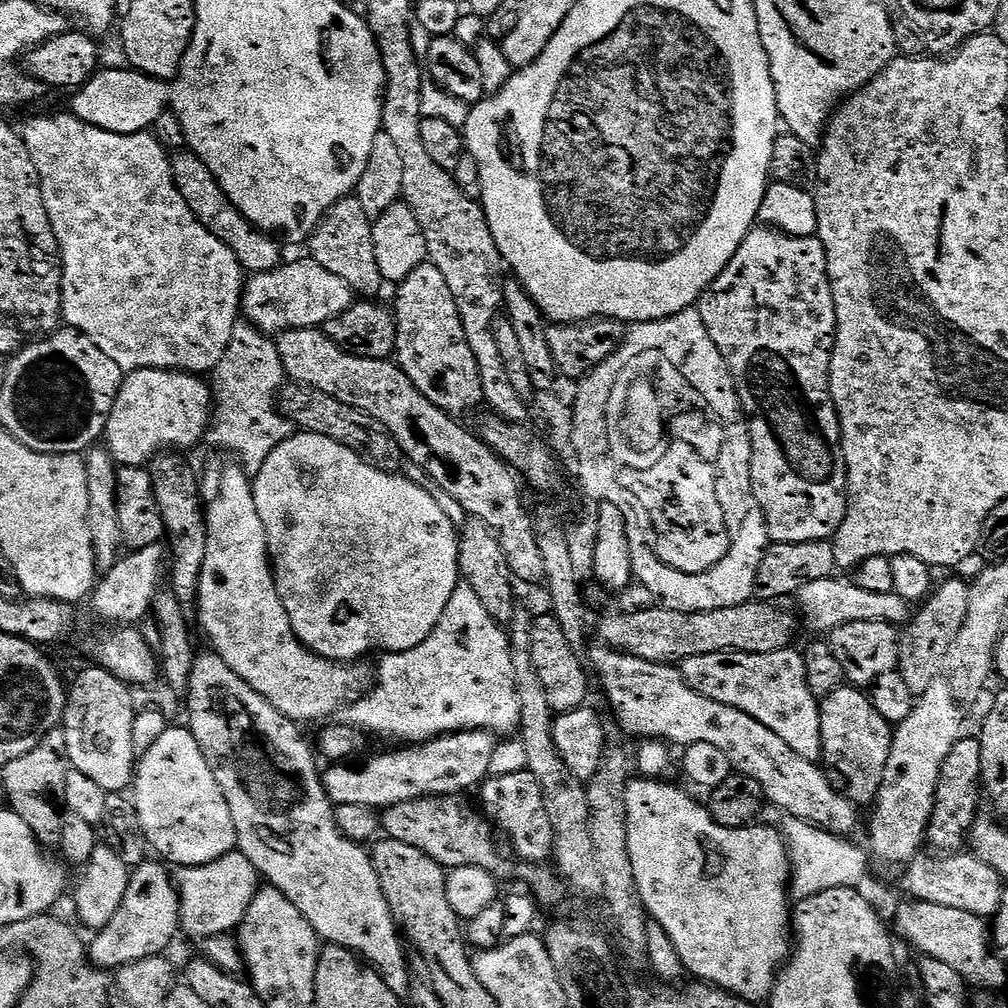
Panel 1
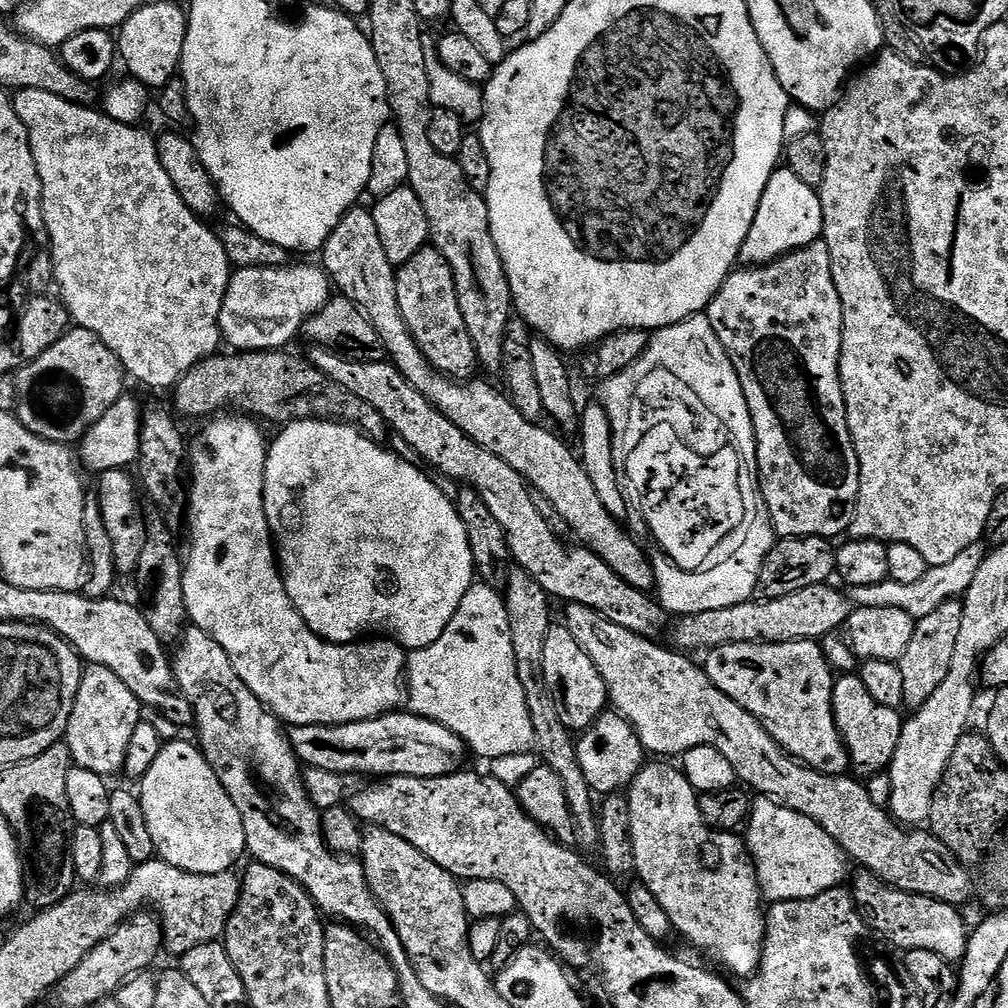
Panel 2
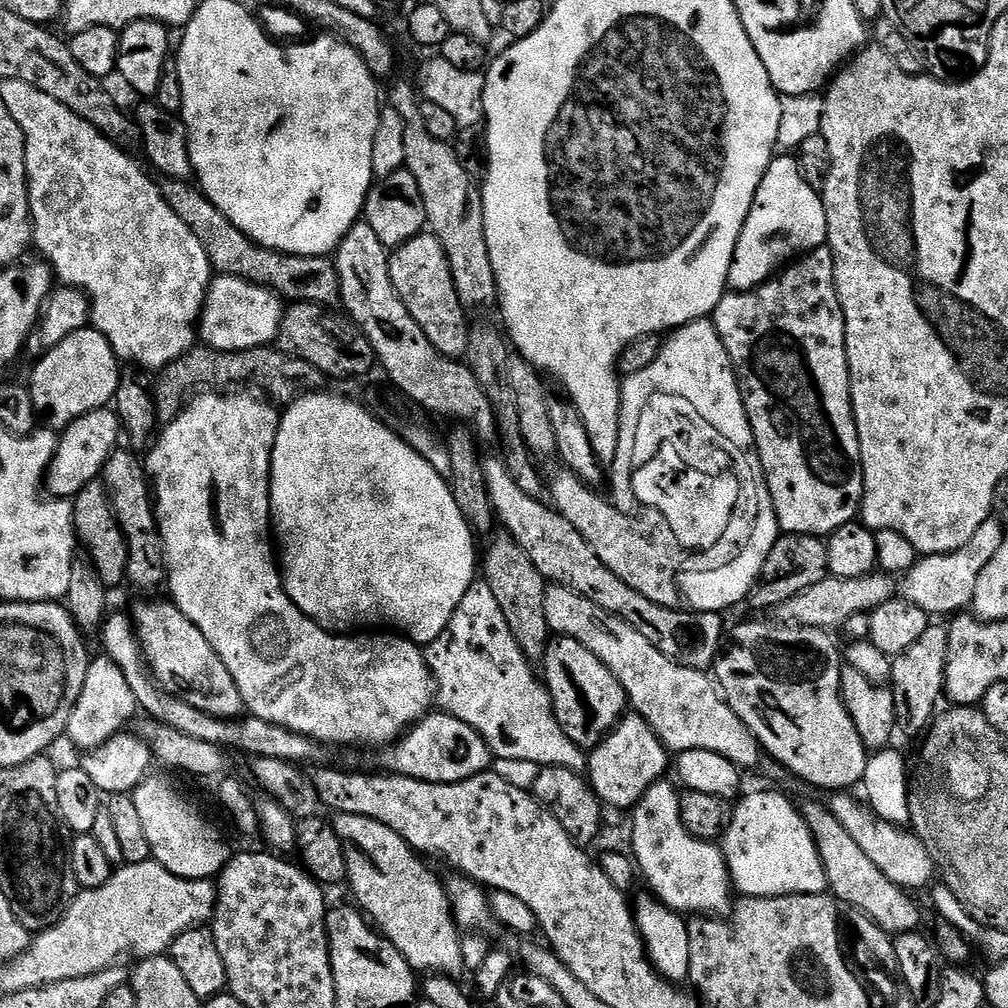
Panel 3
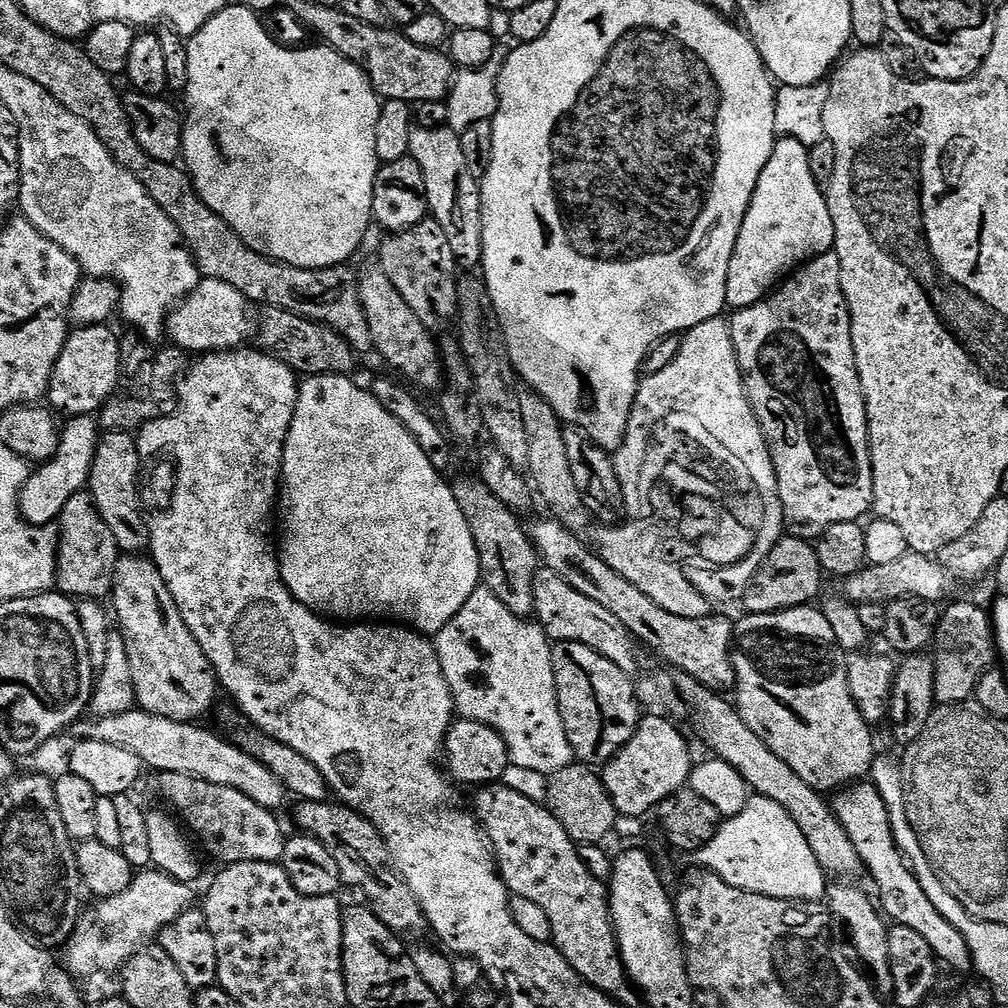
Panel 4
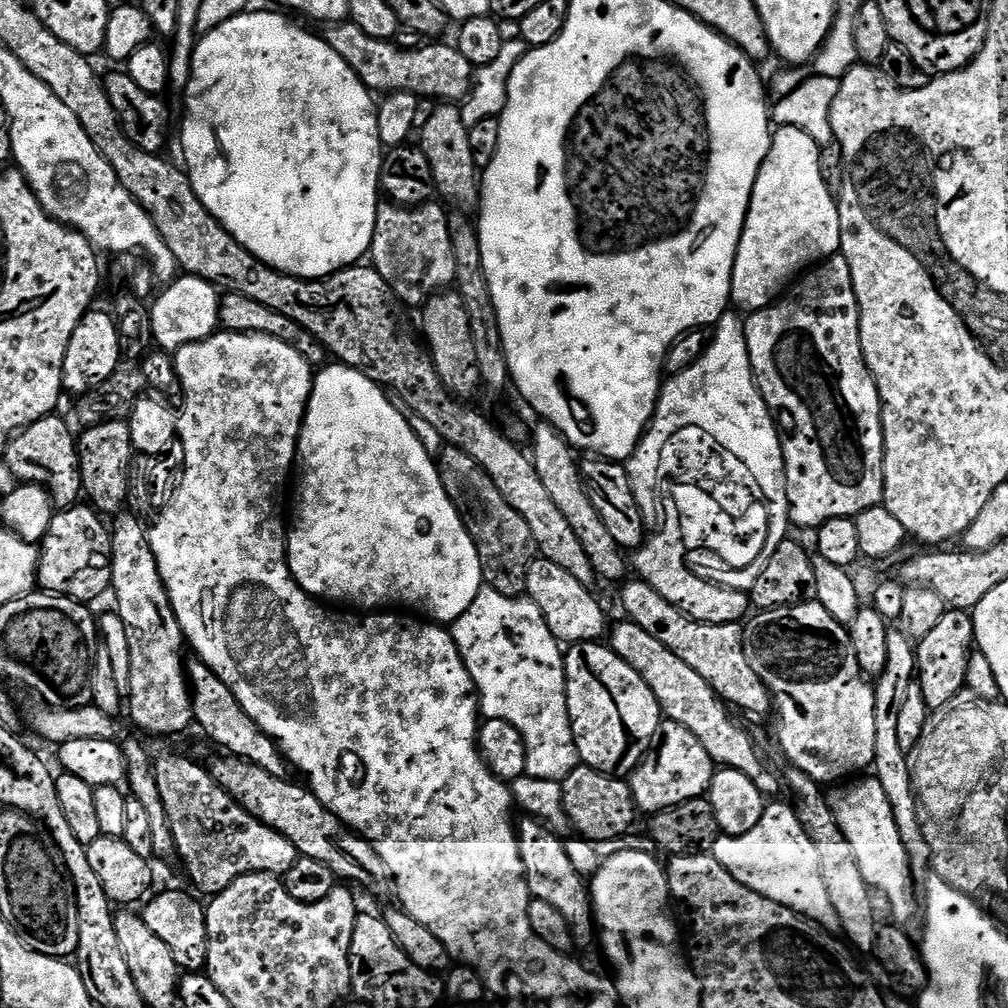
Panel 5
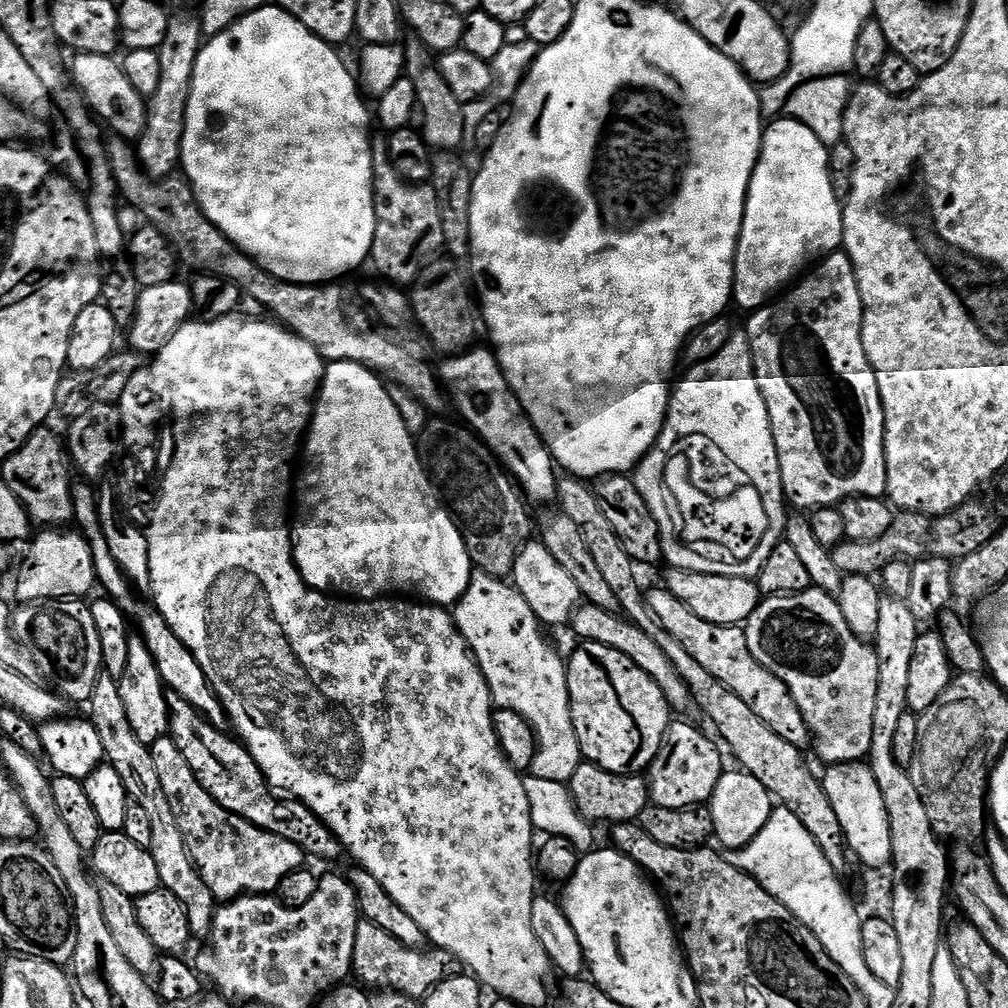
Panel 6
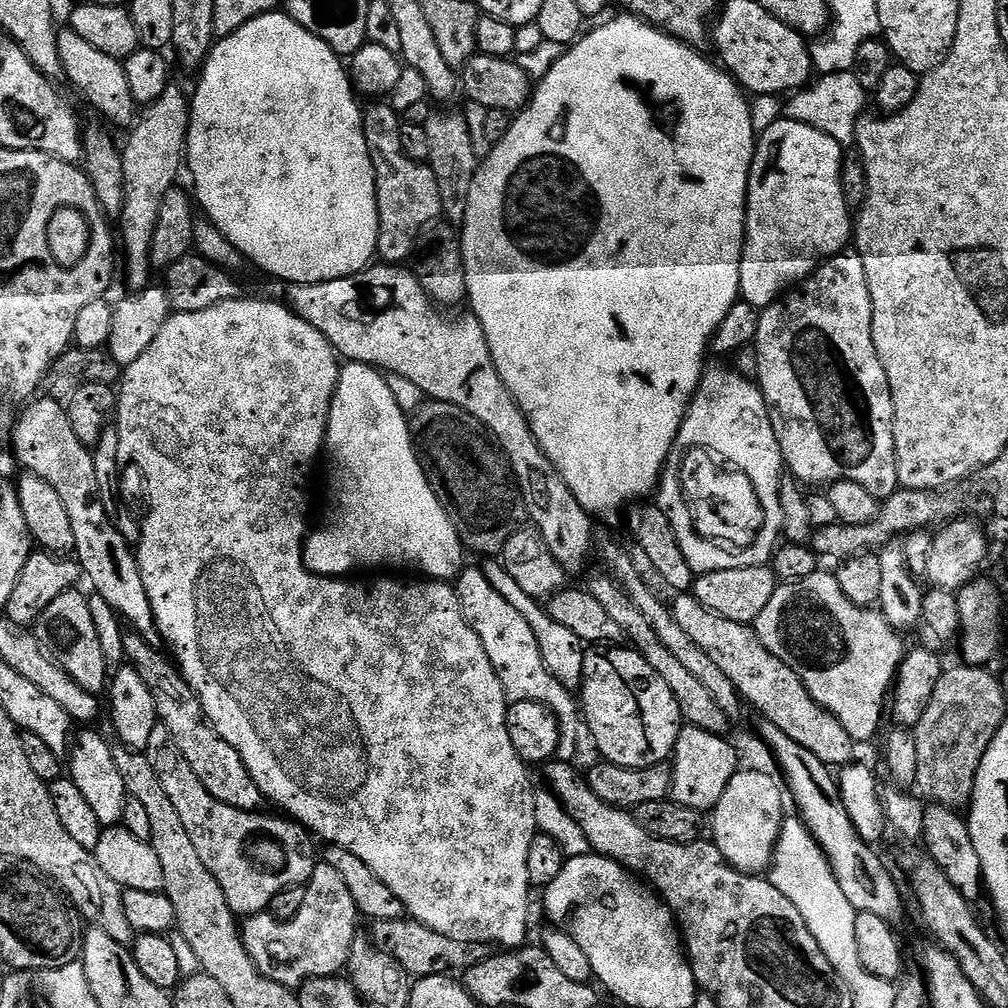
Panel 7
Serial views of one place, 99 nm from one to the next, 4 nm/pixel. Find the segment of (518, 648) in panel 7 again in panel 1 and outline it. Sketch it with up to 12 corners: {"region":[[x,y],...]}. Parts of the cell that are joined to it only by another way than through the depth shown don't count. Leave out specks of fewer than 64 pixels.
{"region":[[456,585],[343,723],[396,742],[520,726],[512,645]]}

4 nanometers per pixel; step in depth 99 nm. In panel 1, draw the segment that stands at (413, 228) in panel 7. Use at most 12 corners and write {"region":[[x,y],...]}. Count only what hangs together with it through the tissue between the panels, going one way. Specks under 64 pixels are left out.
{"region":[[438,266],[395,289],[395,363],[457,418],[484,404]]}

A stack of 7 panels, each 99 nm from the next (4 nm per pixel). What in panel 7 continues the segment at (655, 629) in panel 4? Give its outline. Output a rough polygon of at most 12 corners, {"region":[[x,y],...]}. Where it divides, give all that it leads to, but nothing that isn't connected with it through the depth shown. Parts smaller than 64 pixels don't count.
{"region":[[691,594],[674,622],[786,738],[840,770],[854,741],[802,678]]}

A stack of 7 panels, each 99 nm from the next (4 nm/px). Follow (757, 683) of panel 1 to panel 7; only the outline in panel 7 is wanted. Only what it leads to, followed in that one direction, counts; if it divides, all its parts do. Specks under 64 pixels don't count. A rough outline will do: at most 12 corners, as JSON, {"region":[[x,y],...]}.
{"region":[[831,571],[780,584],[756,637],[872,740],[906,645]]}

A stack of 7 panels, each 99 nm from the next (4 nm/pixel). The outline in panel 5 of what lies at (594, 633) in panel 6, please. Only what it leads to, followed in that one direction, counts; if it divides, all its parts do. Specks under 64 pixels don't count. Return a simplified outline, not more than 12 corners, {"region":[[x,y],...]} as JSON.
{"region":[[627,618],[610,647],[713,765],[782,788],[702,674]]}

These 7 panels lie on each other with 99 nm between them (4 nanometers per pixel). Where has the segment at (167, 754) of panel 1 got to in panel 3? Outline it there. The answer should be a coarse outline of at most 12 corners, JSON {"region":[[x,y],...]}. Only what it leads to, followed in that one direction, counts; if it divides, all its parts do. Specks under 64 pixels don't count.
{"region":[[170,777],[131,797],[152,859],[212,880],[232,859],[223,830]]}

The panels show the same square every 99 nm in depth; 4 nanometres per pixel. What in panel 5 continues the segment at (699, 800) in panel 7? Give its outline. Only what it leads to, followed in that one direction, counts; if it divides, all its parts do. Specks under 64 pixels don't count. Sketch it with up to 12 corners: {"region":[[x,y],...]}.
{"region":[[664,718],[630,773],[641,813],[704,796],[714,765]]}

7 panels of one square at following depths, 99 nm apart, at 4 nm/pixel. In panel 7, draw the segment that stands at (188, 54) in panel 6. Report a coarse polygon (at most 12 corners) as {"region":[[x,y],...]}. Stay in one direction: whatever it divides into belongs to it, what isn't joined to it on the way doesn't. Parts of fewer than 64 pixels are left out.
{"region":[[170,82],[133,125],[118,221],[128,290],[186,158],[191,101]]}

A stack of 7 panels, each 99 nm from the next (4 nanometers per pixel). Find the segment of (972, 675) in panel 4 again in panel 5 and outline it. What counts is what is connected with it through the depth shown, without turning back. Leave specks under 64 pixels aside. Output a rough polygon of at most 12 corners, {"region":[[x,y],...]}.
{"region":[[945,610],[916,644],[929,710],[965,691],[972,612]]}

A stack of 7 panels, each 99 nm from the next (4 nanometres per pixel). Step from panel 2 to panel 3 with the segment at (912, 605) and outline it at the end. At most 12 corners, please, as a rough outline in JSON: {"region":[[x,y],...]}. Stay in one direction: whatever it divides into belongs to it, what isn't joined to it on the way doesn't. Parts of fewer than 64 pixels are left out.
{"region":[[978,526],[966,546],[917,559],[899,595],[932,618],[965,611],[1006,528]]}

